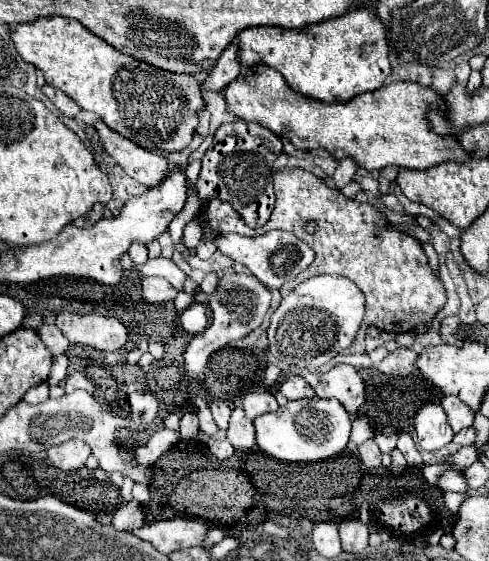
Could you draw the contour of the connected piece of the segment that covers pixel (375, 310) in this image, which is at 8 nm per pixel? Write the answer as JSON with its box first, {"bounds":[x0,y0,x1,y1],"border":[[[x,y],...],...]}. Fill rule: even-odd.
{"bounds":[200,168,444,332],"border":[[[282,168],[274,174],[274,192],[276,206],[266,226],[250,228],[232,212],[228,202],[212,198],[204,204],[200,218],[216,234],[242,234],[242,236],[260,236],[266,230],[286,230],[296,234],[300,240],[312,246],[316,252],[314,262],[306,272],[296,278],[308,278],[316,274],[340,274],[360,286],[366,296],[366,316],[368,326],[376,326],[386,332],[408,332],[418,322],[430,324],[438,310],[444,306],[444,286],[438,278],[432,276],[428,258],[422,250],[422,244],[406,232],[398,232],[388,218],[374,206],[348,200],[340,190],[328,188],[322,178],[300,168]],[[314,222],[316,232],[308,234],[302,226]]]}

